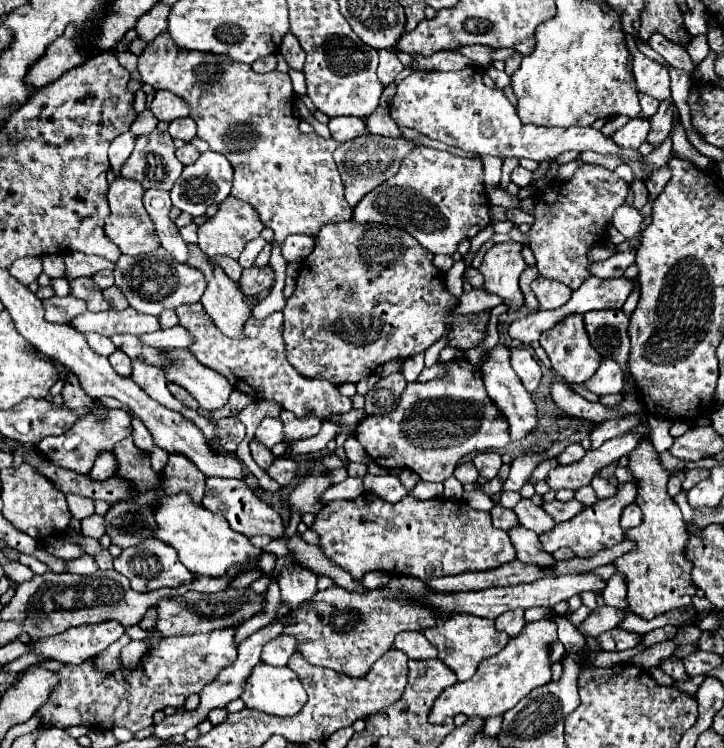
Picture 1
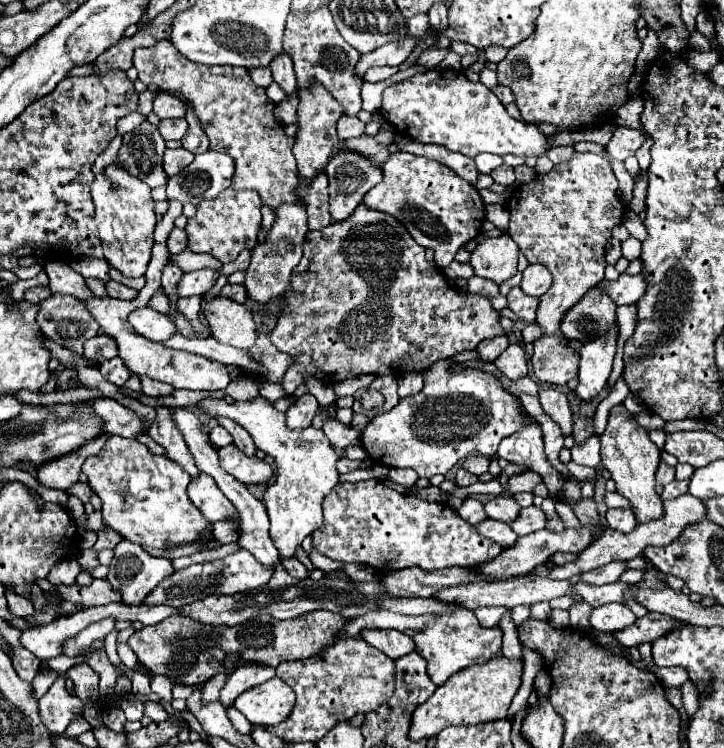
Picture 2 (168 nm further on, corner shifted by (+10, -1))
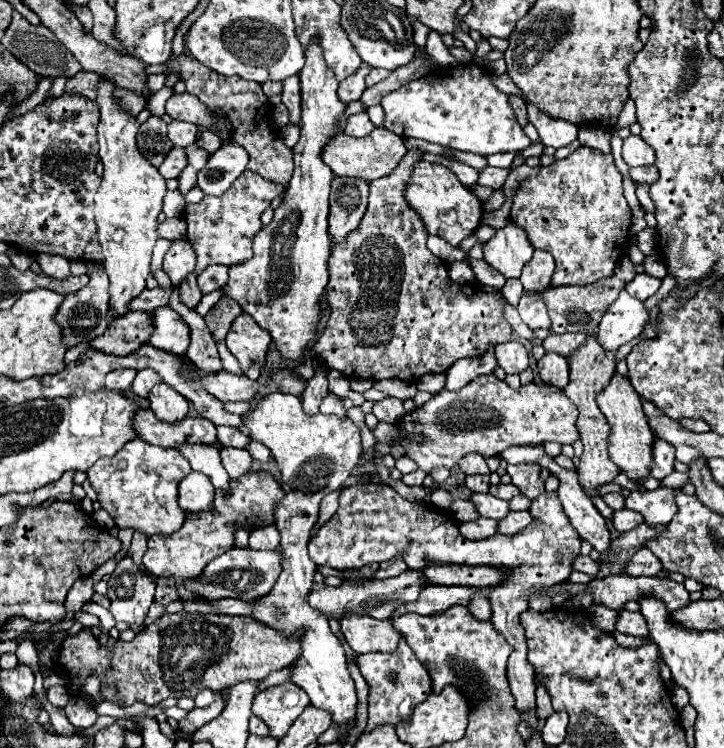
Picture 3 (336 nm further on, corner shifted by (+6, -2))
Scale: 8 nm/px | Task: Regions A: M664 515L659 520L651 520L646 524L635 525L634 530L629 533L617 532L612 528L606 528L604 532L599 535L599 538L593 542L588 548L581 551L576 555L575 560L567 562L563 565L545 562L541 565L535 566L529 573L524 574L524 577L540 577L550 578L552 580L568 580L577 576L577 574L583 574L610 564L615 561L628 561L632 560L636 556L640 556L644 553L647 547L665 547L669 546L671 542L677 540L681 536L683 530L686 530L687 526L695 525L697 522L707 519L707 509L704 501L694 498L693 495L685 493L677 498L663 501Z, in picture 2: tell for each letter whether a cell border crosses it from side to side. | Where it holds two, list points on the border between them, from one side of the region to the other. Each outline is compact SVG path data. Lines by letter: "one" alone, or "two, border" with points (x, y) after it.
A: one

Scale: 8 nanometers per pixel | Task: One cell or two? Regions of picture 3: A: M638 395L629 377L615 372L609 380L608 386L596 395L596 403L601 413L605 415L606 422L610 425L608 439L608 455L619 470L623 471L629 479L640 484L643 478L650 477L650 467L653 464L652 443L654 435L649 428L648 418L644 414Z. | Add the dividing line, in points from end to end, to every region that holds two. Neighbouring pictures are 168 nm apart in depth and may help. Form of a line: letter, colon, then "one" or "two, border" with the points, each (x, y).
A: one

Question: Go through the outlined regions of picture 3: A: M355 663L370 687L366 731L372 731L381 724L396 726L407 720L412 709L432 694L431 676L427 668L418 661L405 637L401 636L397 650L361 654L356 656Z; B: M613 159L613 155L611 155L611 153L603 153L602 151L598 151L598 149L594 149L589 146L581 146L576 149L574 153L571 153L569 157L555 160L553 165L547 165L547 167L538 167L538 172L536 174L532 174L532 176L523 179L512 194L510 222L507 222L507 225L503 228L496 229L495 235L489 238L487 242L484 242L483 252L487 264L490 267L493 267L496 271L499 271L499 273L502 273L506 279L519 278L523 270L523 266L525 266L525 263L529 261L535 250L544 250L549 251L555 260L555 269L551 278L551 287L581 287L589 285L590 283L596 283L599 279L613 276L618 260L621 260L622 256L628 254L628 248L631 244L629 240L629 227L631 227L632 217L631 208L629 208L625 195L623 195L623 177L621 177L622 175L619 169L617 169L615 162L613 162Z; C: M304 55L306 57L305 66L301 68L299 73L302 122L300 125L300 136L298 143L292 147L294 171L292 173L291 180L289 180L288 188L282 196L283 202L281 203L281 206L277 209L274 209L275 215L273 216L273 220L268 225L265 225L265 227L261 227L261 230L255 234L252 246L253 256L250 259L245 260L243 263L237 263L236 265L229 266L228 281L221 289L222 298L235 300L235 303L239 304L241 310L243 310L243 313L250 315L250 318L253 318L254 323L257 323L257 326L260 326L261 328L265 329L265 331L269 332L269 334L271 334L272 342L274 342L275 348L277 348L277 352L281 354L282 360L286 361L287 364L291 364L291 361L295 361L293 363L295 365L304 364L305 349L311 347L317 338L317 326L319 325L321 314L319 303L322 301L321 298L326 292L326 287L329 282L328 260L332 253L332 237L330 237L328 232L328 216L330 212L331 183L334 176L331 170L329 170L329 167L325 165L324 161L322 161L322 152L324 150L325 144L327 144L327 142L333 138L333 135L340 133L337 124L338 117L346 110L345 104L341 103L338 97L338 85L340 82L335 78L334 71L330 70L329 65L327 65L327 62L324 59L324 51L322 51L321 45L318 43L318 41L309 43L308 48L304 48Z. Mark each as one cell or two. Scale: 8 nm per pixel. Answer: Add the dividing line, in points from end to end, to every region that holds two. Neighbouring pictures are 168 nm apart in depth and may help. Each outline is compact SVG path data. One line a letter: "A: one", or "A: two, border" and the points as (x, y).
A: one
B: two, border (510, 222), (514, 222), (525, 231), (528, 241), (536, 249)
C: one

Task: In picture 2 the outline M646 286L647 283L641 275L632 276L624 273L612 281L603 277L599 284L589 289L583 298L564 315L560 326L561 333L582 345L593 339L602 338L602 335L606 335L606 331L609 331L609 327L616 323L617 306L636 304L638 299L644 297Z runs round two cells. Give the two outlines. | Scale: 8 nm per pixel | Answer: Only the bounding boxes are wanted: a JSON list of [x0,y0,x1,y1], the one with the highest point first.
[[592,273,647,306],[561,289,617,345]]

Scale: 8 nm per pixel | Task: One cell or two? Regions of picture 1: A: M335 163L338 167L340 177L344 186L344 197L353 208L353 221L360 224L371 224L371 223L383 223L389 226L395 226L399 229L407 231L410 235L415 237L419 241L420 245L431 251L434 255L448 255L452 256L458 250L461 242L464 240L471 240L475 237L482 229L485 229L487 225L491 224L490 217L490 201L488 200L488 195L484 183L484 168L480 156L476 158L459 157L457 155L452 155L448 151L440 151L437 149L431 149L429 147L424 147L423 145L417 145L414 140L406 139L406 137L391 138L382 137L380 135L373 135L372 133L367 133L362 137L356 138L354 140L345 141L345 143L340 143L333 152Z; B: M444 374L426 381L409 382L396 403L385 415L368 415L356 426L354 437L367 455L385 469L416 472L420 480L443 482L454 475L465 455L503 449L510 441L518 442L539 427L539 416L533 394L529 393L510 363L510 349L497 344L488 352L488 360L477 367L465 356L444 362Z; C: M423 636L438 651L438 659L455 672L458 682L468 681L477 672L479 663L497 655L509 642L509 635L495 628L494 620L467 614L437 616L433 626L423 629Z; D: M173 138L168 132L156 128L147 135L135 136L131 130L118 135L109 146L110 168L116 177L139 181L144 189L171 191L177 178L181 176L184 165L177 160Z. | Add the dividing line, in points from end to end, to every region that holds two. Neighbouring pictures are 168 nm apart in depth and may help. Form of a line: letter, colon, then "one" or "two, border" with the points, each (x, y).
A: two, border (417, 145), (402, 159), (398, 170), (387, 180), (373, 188), (354, 208)
B: two, border (480, 367), (479, 370), (486, 393), (496, 404), (509, 425), (510, 440)
C: one
D: two, border (136, 136), (134, 147), (120, 167), (120, 175)

